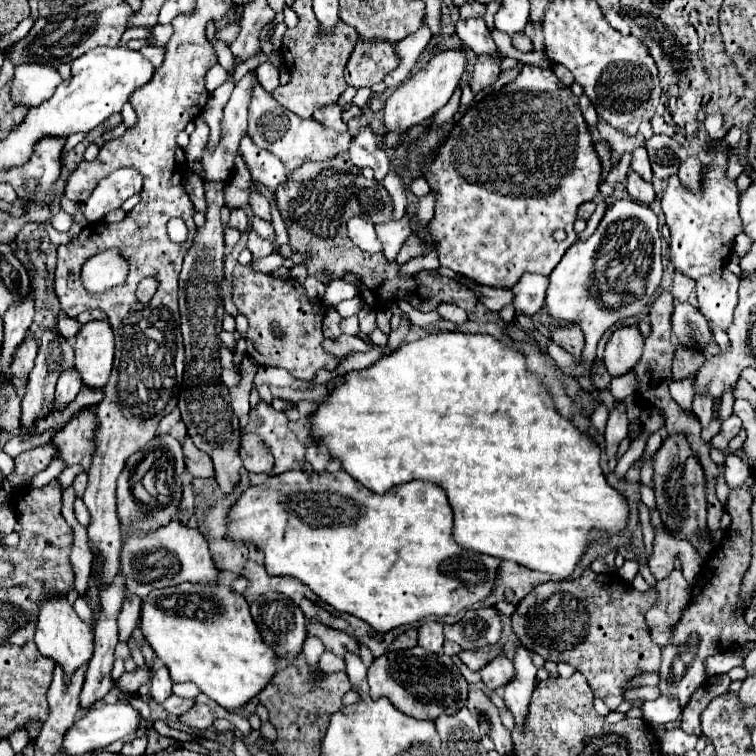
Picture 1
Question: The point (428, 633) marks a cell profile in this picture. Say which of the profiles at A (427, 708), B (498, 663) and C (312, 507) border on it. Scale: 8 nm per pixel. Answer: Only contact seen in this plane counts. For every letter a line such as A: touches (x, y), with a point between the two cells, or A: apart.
A: touches (427, 650)
B: apart
C: touches (423, 620)

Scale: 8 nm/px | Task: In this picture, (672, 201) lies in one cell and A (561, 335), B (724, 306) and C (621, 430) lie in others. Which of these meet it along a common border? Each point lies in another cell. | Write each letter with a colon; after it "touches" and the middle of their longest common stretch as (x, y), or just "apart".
A: apart
B: touches (708, 272)
C: apart

